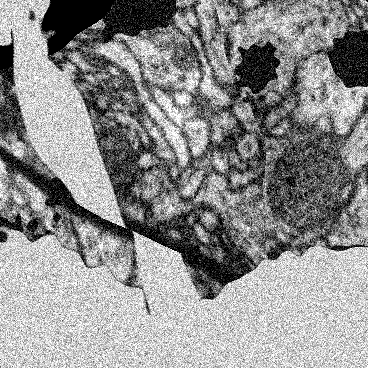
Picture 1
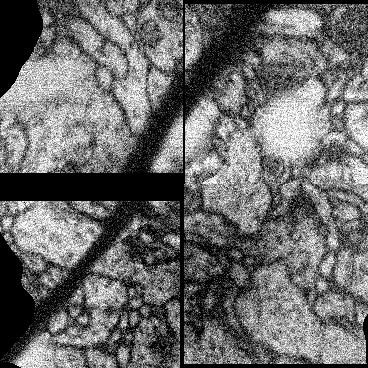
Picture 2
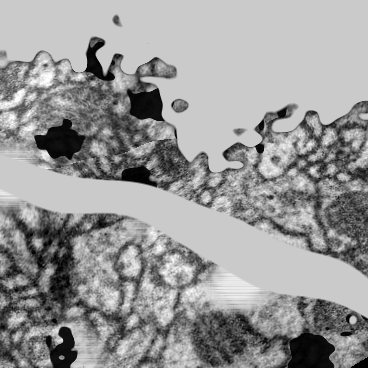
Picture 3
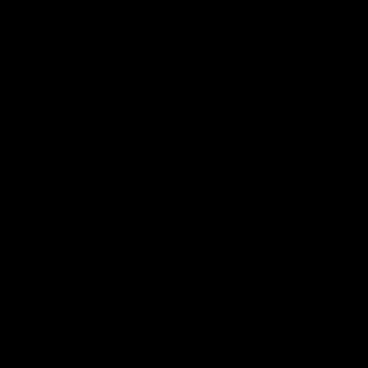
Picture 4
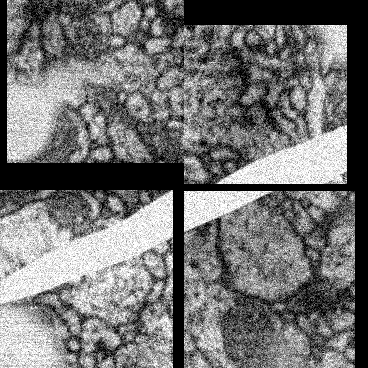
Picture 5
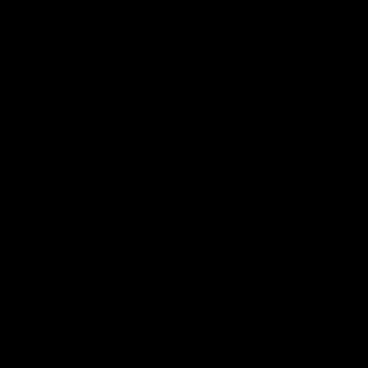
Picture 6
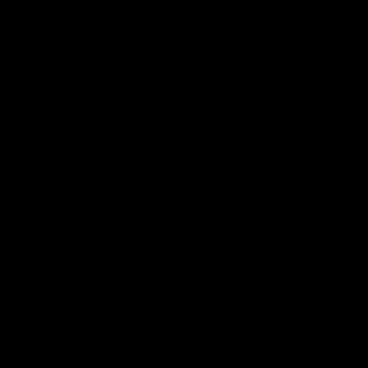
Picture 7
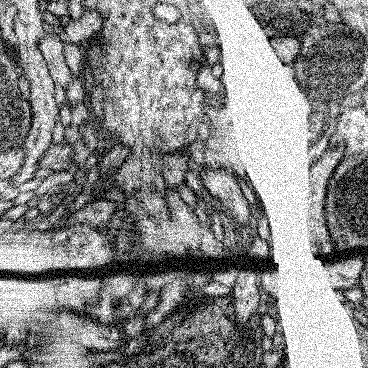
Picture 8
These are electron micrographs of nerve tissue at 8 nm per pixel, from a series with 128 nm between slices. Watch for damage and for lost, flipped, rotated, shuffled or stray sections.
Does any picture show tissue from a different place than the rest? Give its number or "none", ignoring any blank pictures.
none

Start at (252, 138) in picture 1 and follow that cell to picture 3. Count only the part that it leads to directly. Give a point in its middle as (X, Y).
(177, 269)

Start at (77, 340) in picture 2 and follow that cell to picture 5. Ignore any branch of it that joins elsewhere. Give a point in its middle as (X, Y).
(154, 321)

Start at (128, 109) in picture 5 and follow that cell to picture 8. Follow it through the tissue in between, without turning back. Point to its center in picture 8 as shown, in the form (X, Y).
(233, 195)

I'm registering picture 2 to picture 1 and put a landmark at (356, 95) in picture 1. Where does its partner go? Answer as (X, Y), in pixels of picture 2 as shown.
(42, 240)

